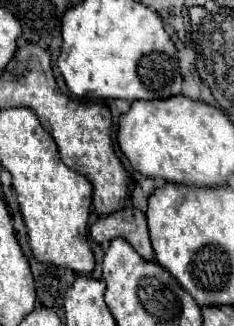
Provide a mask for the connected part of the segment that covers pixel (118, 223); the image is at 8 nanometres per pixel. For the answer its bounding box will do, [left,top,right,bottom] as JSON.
[91,207,153,259]

